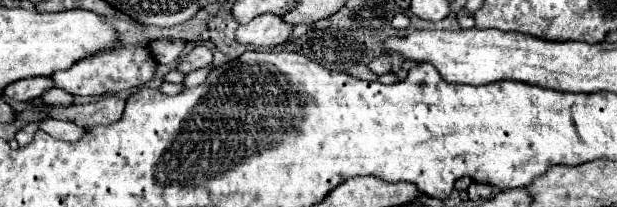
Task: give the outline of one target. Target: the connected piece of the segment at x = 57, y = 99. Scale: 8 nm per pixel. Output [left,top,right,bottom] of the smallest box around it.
[41,88,75,106]

